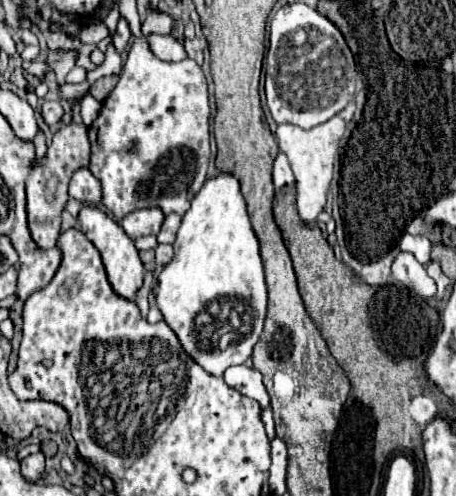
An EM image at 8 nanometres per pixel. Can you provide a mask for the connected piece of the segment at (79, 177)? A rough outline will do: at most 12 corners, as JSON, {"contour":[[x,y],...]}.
{"contour":[[88,168],[70,178],[70,196],[84,204],[102,200],[100,182]]}

